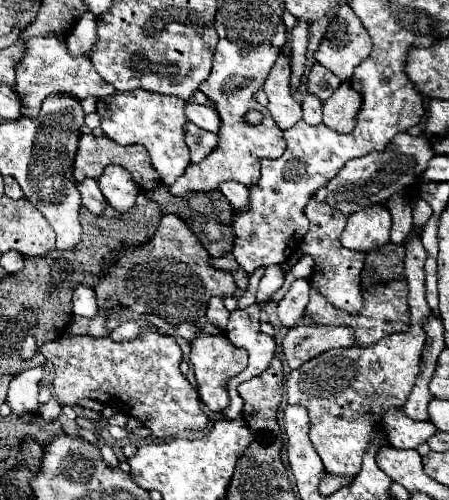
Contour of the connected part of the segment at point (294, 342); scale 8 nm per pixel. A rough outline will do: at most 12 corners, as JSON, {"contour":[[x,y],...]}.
{"contour":[[351,326],[289,328],[291,368],[331,348],[355,344]]}

